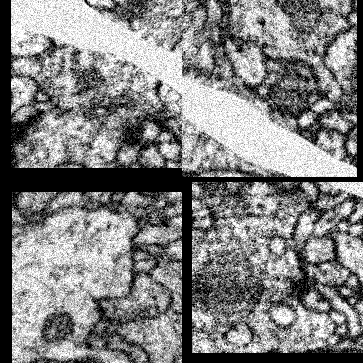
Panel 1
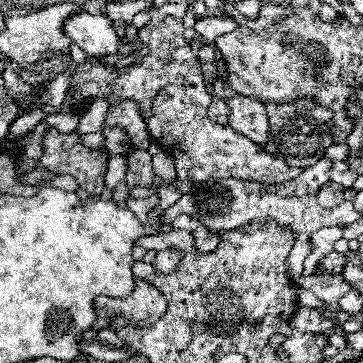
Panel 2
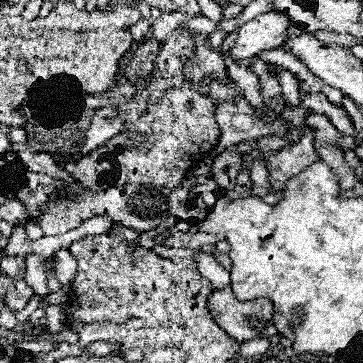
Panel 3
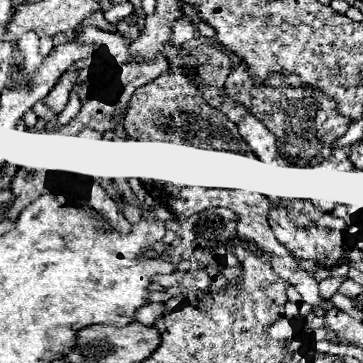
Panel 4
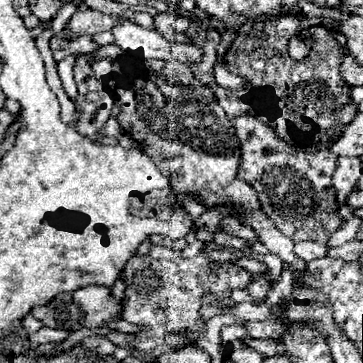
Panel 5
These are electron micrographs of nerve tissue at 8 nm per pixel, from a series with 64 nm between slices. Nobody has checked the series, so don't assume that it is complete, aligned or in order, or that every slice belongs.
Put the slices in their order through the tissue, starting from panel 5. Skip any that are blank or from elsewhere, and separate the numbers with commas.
5, 4, 3, 2, 1

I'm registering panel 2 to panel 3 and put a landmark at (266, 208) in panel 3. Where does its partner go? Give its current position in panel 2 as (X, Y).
(95, 207)

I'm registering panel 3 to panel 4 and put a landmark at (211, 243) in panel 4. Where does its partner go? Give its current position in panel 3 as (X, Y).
(148, 220)

